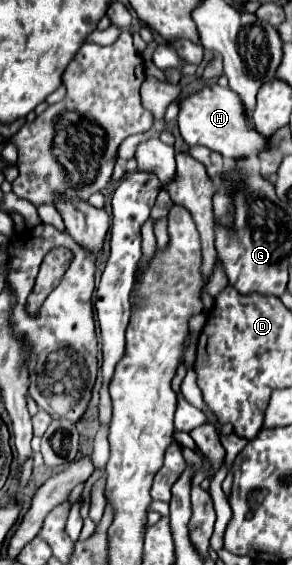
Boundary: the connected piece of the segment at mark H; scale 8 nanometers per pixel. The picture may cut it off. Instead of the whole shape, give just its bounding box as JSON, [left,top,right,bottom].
[178,84,266,160]

